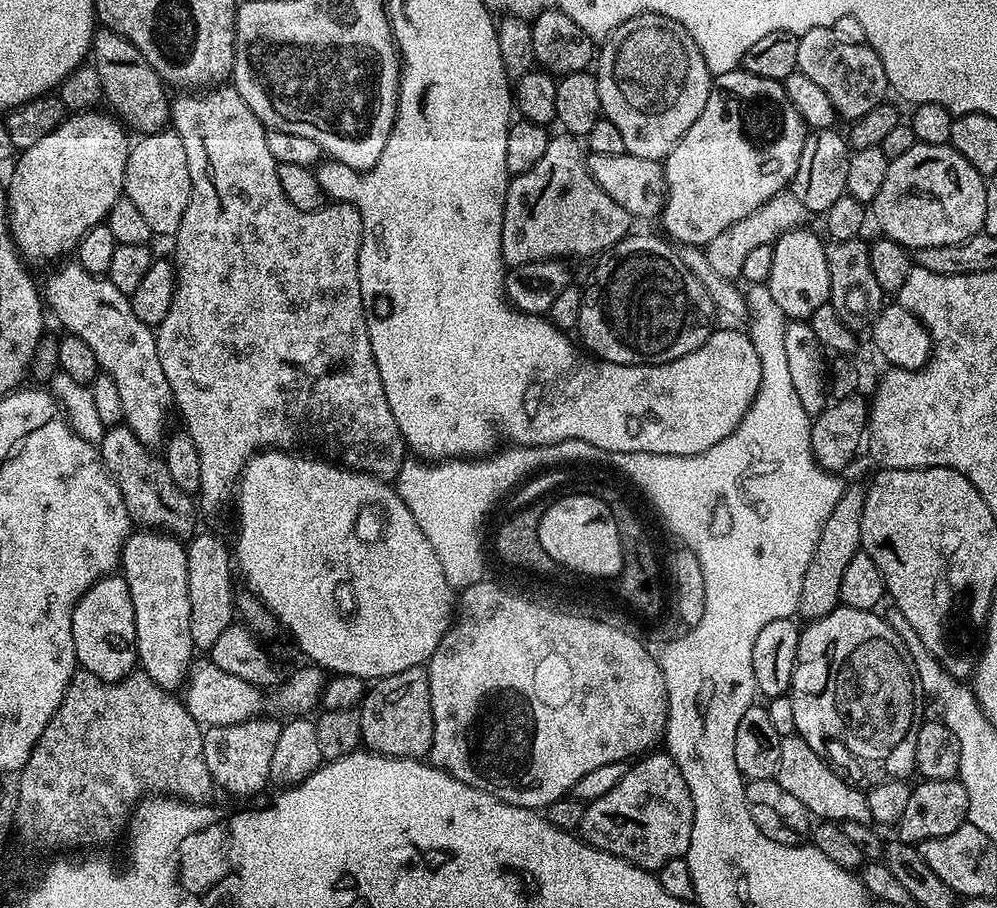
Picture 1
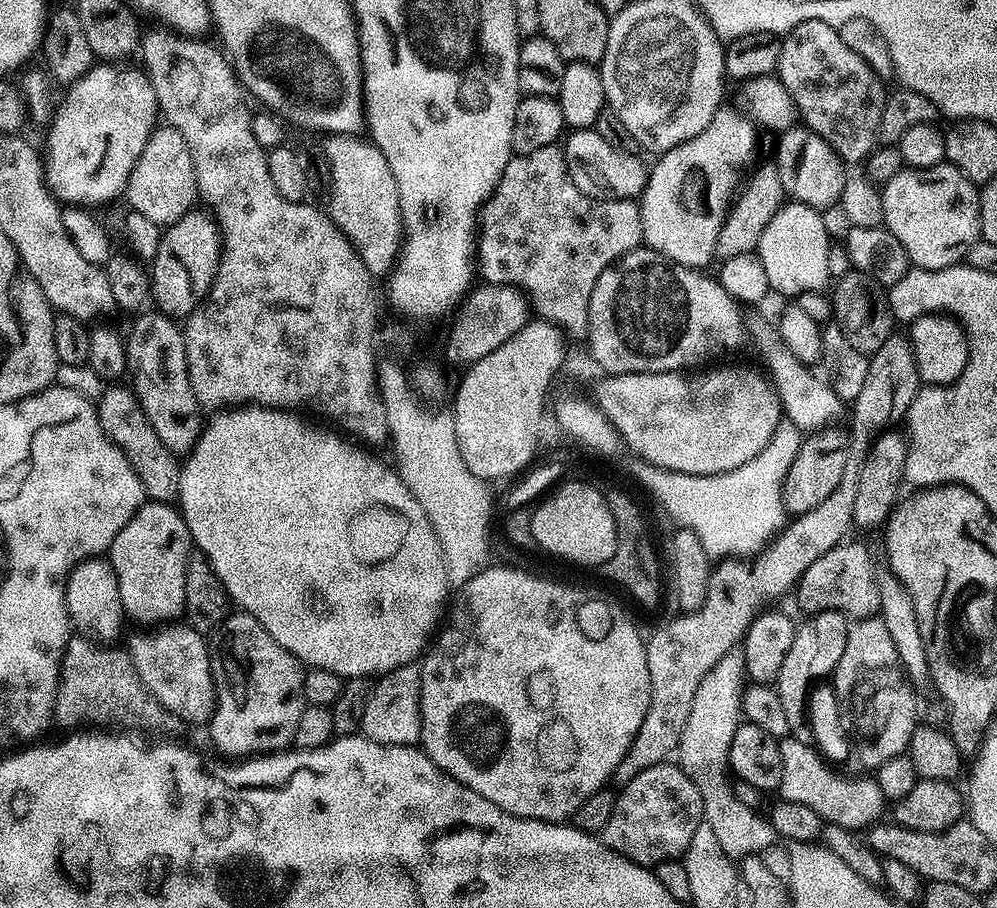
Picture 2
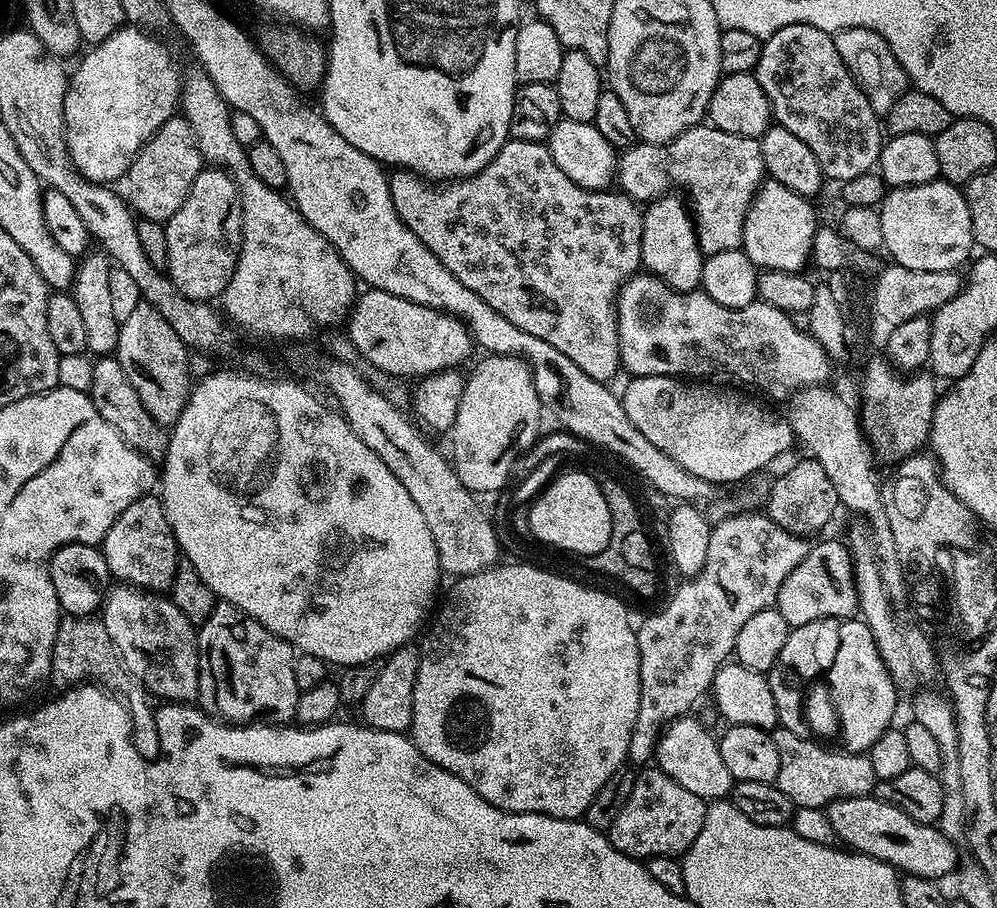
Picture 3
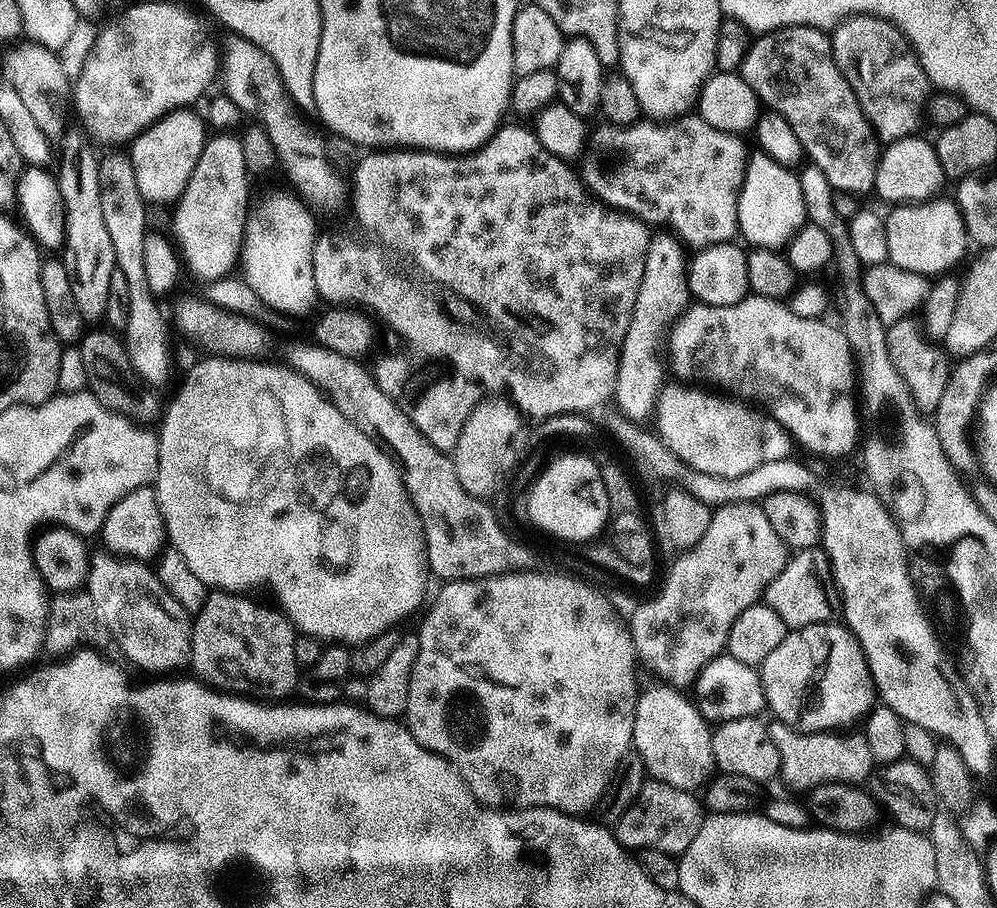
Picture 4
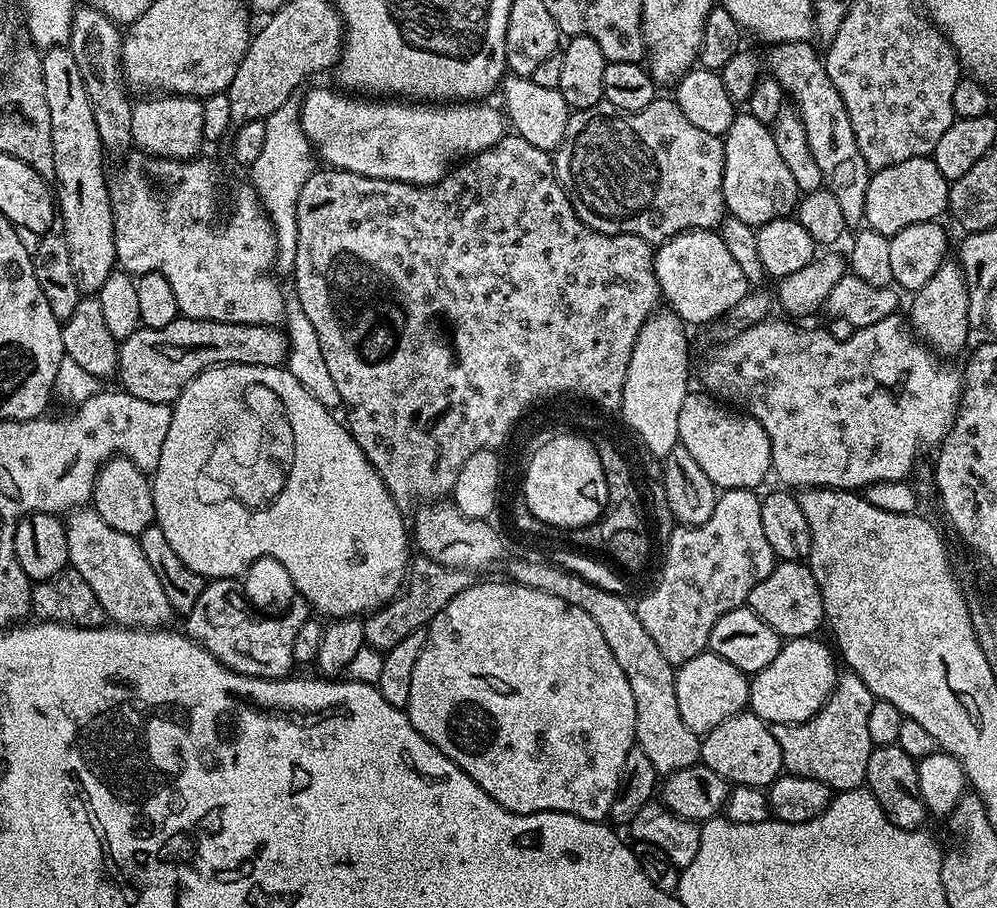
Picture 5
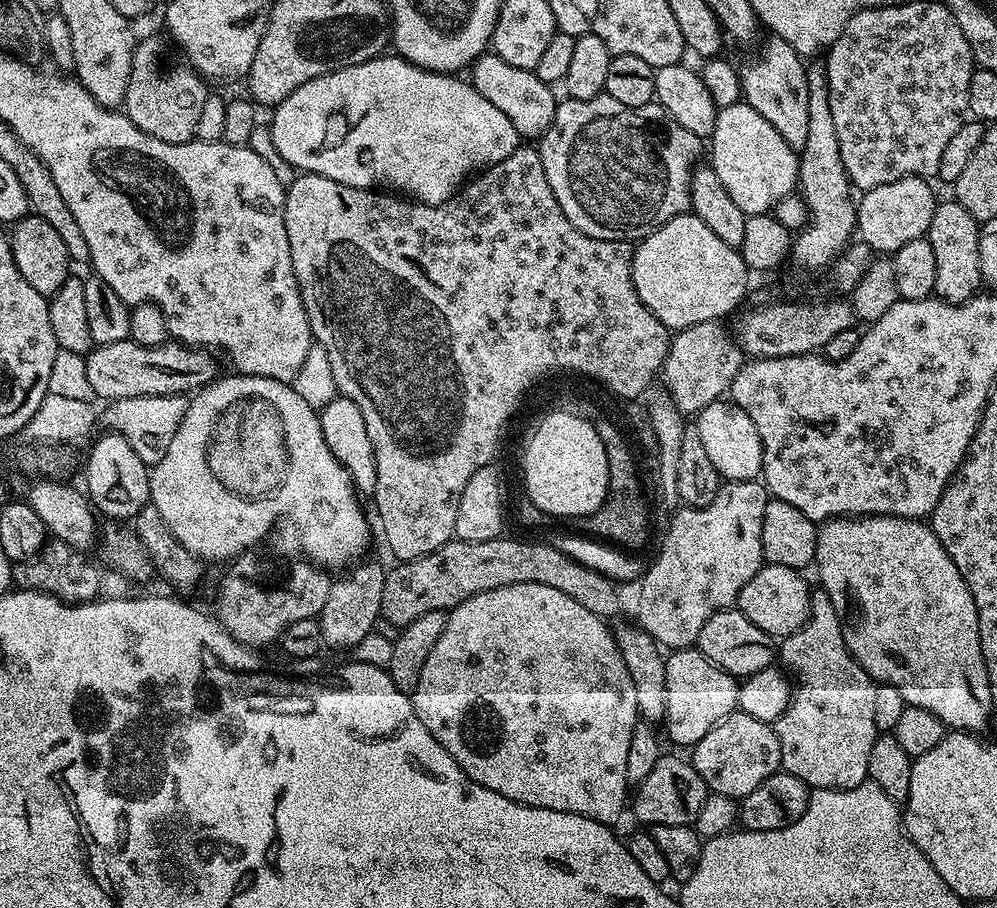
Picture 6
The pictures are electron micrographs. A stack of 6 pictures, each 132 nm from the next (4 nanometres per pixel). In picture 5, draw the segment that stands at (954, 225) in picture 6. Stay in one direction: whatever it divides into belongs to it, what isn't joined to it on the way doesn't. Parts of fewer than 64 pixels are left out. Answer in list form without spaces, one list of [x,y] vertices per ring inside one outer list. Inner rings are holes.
[[[945,262],[942,266],[938,266],[938,270],[934,270],[934,278],[930,278],[930,282],[926,282],[926,286],[919,288],[911,300],[910,327],[913,333],[927,344],[937,357],[956,356],[964,347],[966,347],[965,349],[969,347],[970,298],[968,297],[967,280],[959,263]]]

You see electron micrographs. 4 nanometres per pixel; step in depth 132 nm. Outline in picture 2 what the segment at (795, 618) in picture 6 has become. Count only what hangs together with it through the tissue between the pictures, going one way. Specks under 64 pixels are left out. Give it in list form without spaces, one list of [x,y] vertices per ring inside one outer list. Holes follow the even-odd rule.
[[[845,542],[826,550],[810,570],[802,574],[794,589],[796,604],[804,614],[843,612],[849,618],[872,618],[880,610],[880,576],[864,544]]]

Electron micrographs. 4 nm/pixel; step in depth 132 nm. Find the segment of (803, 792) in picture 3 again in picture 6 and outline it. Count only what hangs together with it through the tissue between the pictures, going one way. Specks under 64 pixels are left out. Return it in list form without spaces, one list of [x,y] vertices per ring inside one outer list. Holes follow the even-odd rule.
[[[823,590],[812,593],[808,621],[797,632],[779,641],[778,660],[785,669],[796,668],[797,680],[786,710],[774,722],[780,747],[781,769],[794,774],[794,778],[798,778],[812,790],[853,788],[865,783],[870,766],[870,746],[874,746],[878,735],[874,722],[874,690],[877,683],[850,654],[842,634],[838,610],[834,610],[834,602],[830,602]]]

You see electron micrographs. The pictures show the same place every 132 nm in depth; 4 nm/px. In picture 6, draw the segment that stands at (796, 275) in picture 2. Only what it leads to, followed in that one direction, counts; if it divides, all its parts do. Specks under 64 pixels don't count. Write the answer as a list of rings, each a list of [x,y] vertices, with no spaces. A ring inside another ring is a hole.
[[[737,102],[719,109],[710,137],[710,166],[722,178],[726,194],[743,210],[745,216],[771,213],[779,200],[793,195],[800,178],[798,153],[786,146],[786,138],[750,105]]]

